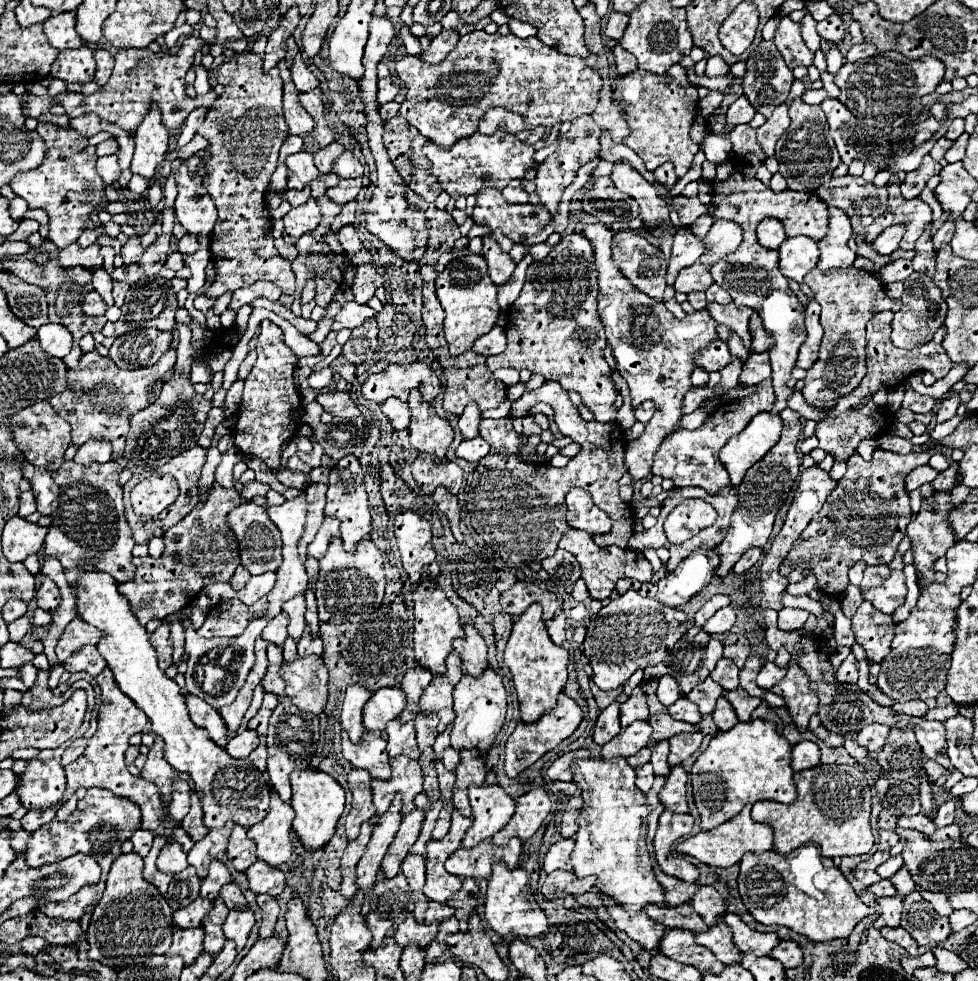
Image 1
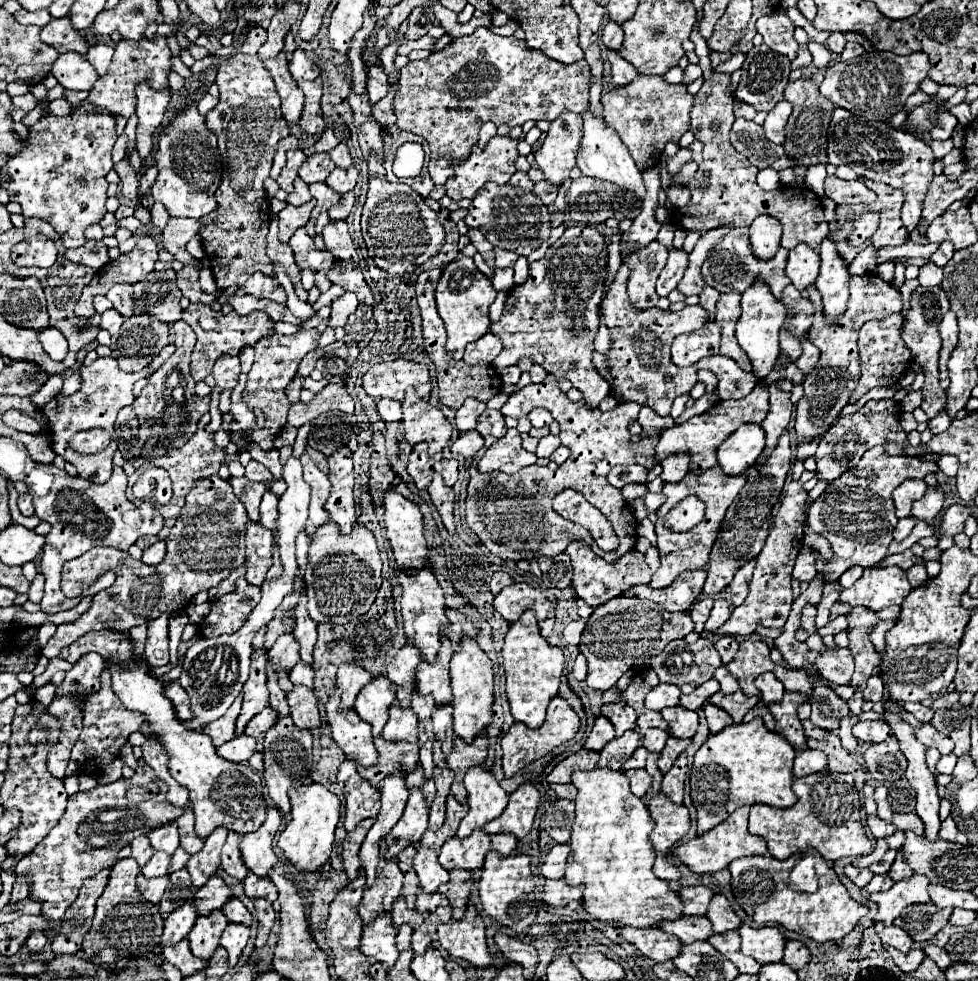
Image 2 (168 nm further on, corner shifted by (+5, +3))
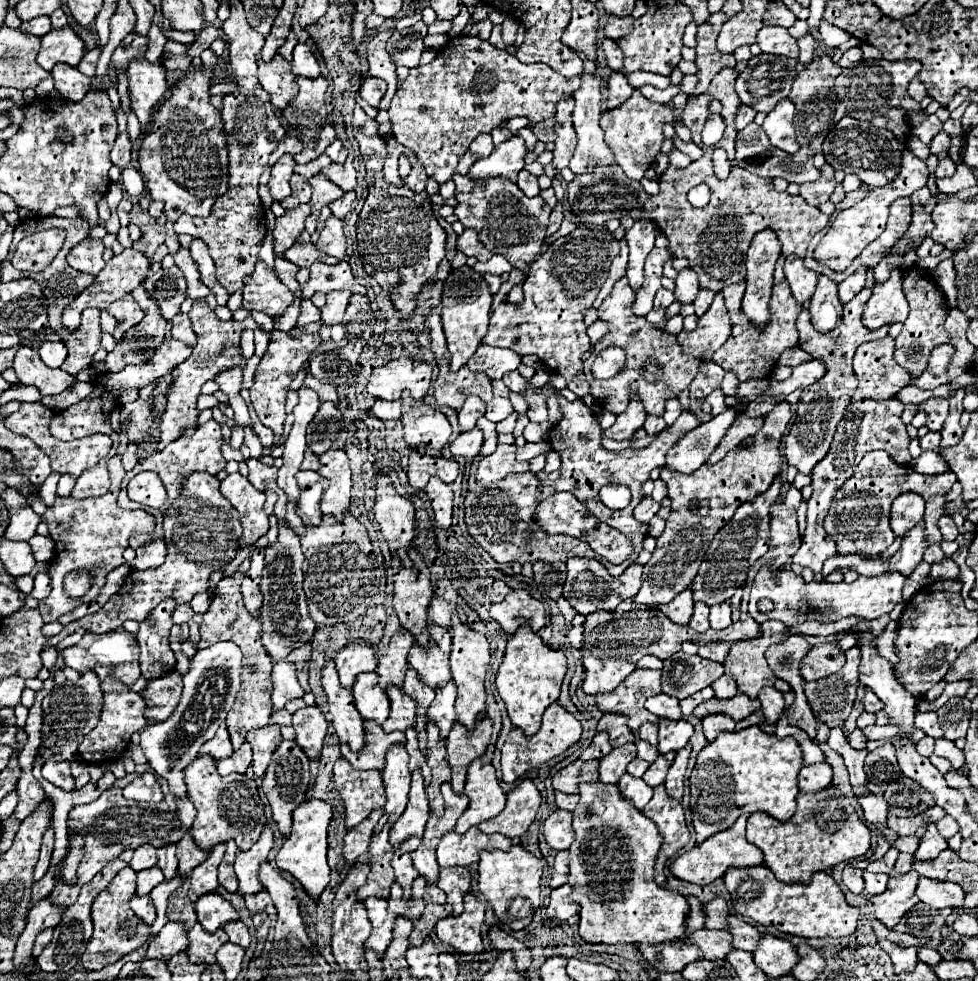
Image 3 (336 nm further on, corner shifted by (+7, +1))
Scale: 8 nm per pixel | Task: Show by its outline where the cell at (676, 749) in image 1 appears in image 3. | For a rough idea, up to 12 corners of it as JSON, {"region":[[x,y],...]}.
{"region":[[676,753],[660,755],[644,773],[650,787],[662,785]]}

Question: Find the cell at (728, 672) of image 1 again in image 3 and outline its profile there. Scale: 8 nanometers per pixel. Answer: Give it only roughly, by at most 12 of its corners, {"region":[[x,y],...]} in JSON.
{"region":[[730,675],[712,683],[714,697],[732,699],[738,693]]}

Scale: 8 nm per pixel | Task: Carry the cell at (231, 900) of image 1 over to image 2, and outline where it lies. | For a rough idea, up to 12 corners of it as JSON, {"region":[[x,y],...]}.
{"region":[[238,897],[222,911],[232,923],[252,923],[250,911]]}

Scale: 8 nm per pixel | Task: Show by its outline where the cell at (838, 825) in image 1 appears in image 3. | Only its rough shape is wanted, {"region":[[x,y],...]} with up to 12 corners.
{"region":[[836,787],[798,793],[746,837],[782,883],[862,857],[870,829]]}

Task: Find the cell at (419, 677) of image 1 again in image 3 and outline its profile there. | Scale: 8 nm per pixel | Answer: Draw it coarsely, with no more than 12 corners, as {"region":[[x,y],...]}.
{"region":[[400,631],[380,657],[376,675],[382,687],[402,687],[406,657],[414,637]]}

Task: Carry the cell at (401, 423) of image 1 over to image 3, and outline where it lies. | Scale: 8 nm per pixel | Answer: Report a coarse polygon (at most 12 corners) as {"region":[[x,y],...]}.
{"region":[[376,399],[378,419],[400,419],[400,401]]}

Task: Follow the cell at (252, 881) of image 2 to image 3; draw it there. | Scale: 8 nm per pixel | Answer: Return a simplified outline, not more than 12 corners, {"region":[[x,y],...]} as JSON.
{"region":[[266,891],[246,895],[250,913],[274,915],[276,907]]}

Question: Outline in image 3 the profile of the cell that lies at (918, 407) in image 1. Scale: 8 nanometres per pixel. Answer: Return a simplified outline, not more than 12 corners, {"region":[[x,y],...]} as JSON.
{"region":[[930,397],[918,407],[928,413],[930,431],[944,429],[948,399]]}

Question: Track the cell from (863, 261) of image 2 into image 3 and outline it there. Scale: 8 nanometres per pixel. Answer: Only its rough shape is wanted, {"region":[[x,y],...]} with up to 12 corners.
{"region":[[866,269],[838,285],[840,303],[852,301],[866,287]]}

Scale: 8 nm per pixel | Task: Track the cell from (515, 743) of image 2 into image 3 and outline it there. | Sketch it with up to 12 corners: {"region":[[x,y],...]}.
{"region":[[552,703],[536,735],[512,729],[502,747],[502,781],[562,755],[582,725]]}

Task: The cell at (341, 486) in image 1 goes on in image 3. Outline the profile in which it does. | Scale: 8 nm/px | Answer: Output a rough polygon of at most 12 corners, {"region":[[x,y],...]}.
{"region":[[344,449],[320,455],[318,473],[330,481],[320,511],[342,519],[350,505]]}

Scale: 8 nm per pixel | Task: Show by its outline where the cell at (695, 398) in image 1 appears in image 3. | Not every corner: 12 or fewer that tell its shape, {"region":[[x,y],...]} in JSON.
{"region":[[678,397],[666,401],[666,425],[680,417],[682,409]]}

